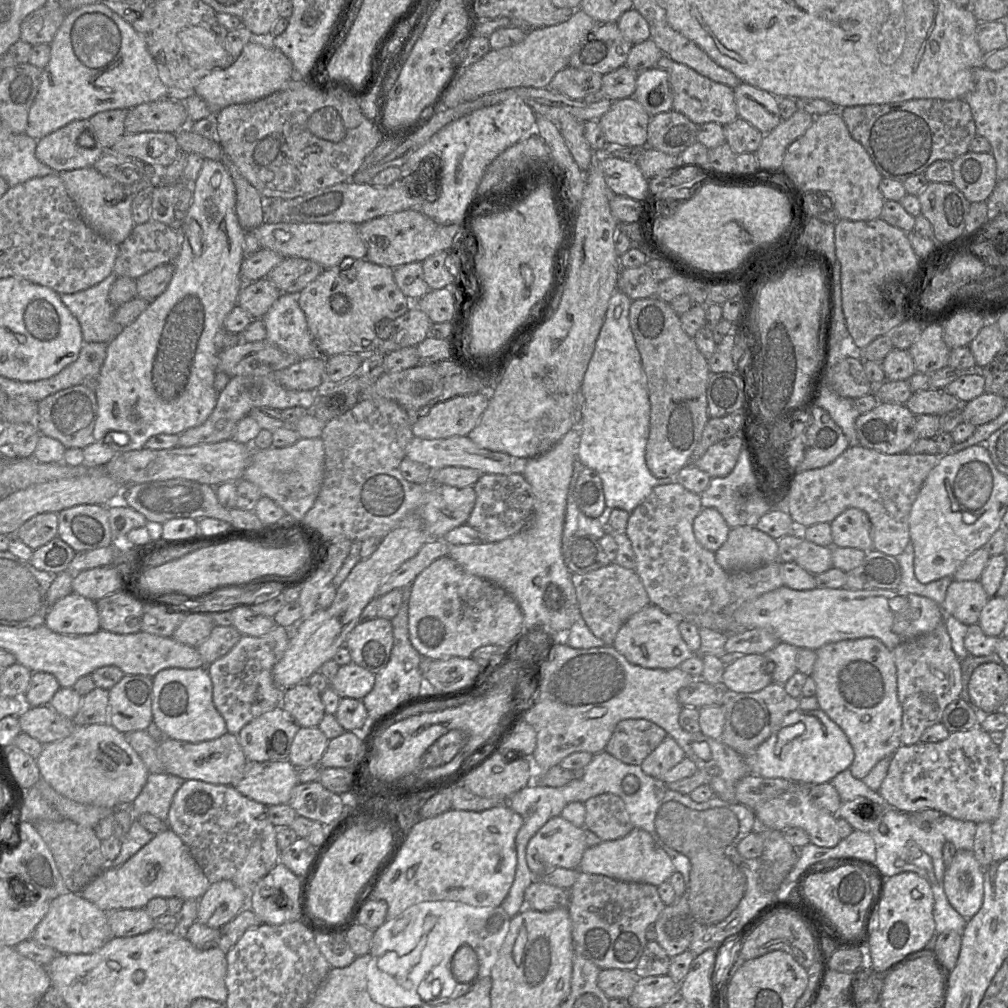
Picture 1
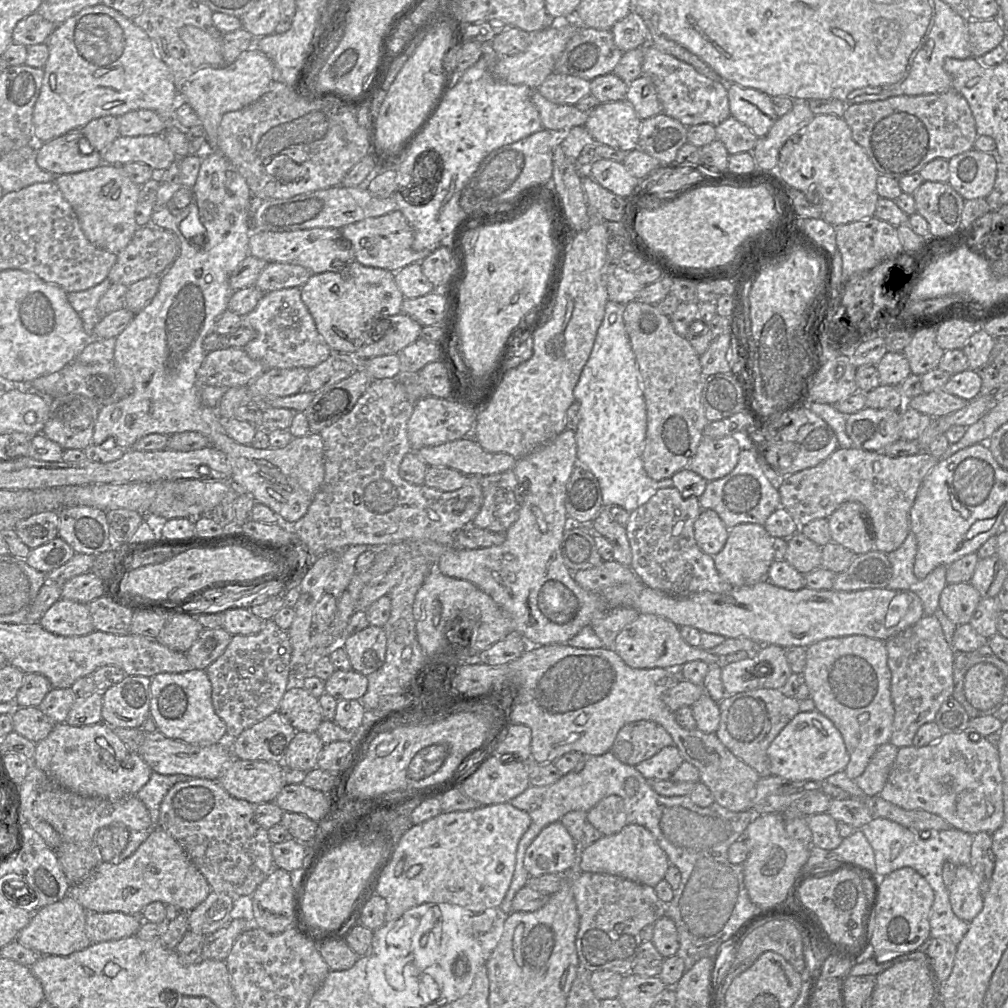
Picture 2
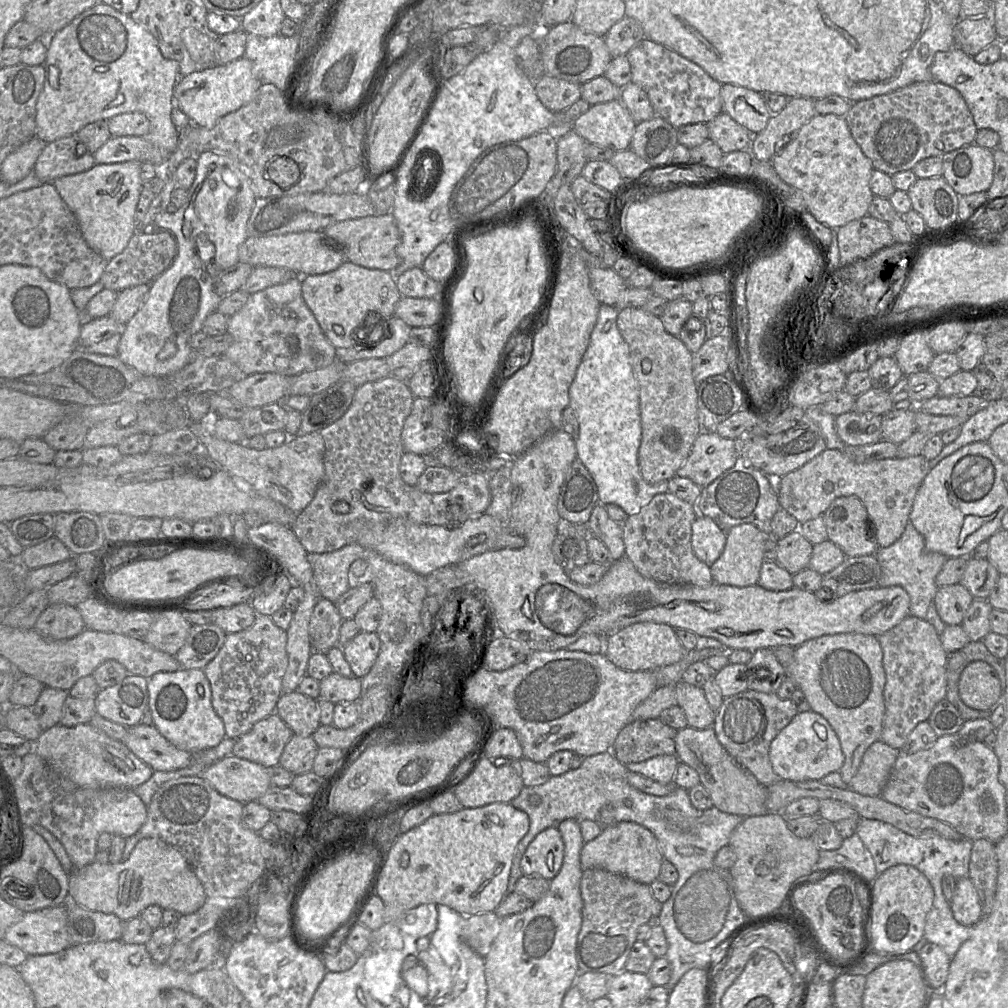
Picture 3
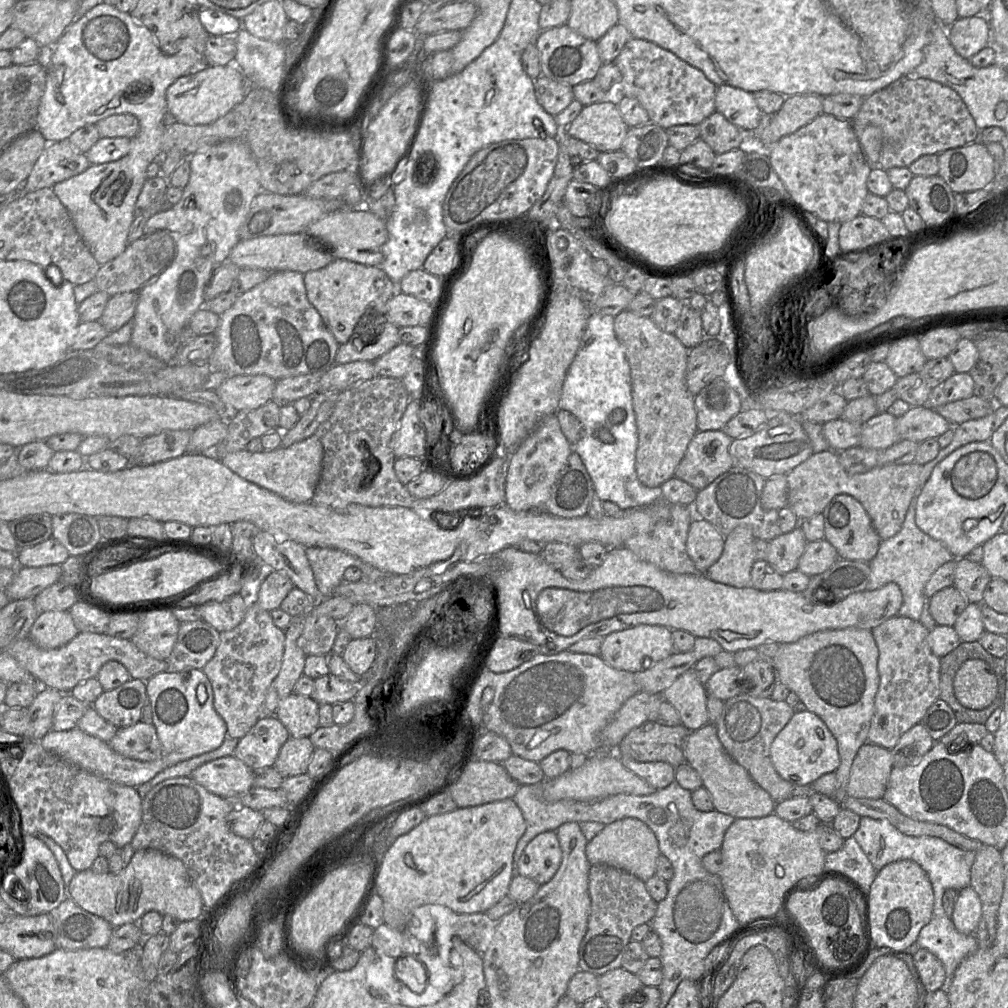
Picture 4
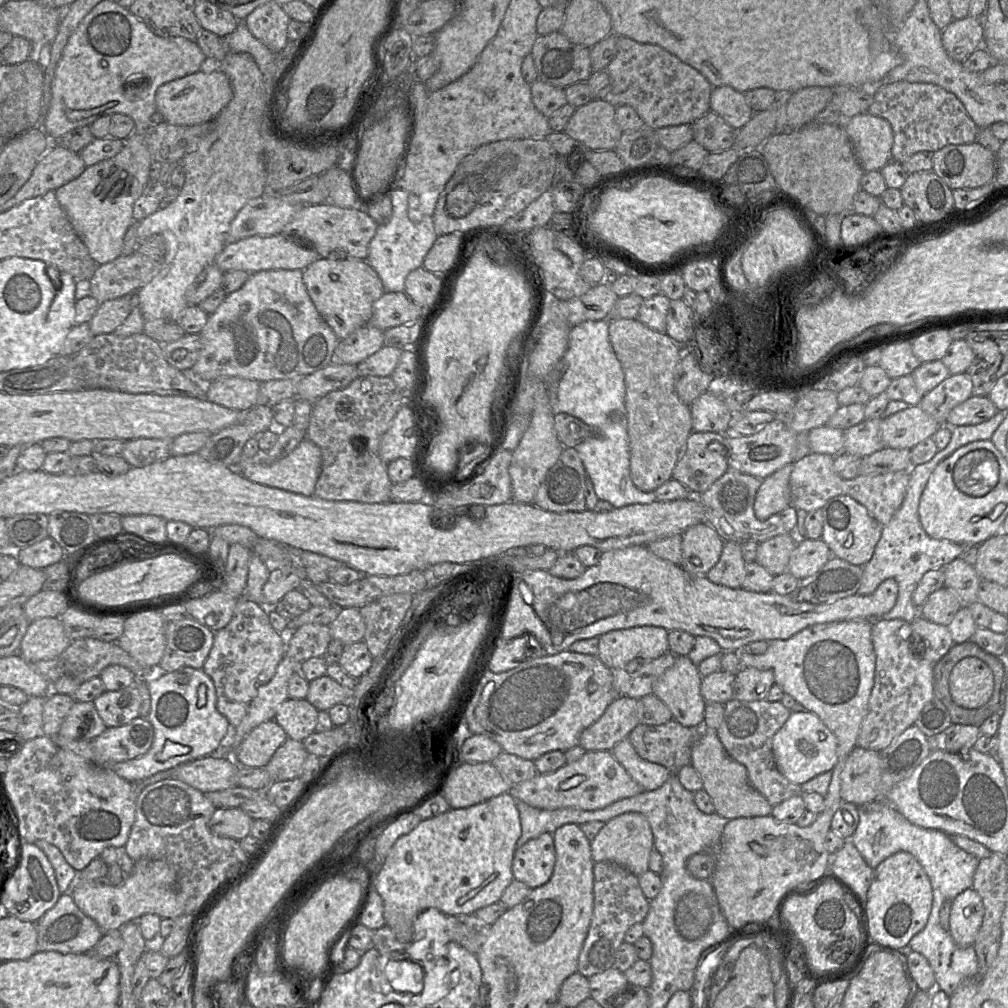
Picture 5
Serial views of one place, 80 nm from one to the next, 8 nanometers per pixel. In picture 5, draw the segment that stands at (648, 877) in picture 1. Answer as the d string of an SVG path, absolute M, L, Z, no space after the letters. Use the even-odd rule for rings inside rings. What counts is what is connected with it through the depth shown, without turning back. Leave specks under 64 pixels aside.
M637 812L621 814L608 821L591 841L592 859L596 862L616 863L636 876L649 870L649 857L654 849L654 838L647 818Z

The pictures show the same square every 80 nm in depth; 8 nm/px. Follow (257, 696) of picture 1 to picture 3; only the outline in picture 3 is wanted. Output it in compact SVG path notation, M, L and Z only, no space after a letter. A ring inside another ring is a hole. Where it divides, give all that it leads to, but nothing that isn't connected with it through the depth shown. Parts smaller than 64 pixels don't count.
M256 613L255 622L251 627L226 635L218 654L204 668L203 671L211 686L212 706L224 723L226 737L239 738L258 721L275 712L277 702L282 695L282 678L288 666L286 645L286 631L276 626L270 616Z

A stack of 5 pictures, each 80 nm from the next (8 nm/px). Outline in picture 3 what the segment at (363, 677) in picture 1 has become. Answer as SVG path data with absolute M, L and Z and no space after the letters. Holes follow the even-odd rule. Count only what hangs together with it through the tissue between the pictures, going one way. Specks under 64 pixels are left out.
M332 672L320 681L320 698L334 704L341 701L358 702L361 689L361 678L344 677Z

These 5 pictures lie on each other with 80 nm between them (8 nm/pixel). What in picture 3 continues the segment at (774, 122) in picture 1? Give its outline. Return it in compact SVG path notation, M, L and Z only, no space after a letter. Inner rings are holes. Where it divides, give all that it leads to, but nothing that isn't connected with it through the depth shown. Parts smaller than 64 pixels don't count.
M723 84L720 95L723 112L748 130L752 136L760 133L772 116L763 95L754 90Z

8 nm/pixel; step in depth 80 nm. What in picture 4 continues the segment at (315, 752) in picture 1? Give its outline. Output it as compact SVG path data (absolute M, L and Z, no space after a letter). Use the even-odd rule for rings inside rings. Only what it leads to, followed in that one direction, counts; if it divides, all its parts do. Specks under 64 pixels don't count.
M290 737L280 749L273 767L284 778L305 774L314 750L309 737Z

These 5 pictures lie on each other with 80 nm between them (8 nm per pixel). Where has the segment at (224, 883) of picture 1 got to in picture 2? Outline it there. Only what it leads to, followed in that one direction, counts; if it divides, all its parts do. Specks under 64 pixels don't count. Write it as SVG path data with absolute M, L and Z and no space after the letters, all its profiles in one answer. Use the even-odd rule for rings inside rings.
M211 891L208 897L188 913L189 931L208 936L231 921L233 898Z

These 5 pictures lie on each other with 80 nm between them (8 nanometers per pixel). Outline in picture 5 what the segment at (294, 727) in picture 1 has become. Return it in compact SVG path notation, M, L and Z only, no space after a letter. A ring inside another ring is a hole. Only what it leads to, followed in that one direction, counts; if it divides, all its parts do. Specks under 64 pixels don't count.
M274 719L265 721L243 739L232 759L246 767L265 767L287 738L284 729Z

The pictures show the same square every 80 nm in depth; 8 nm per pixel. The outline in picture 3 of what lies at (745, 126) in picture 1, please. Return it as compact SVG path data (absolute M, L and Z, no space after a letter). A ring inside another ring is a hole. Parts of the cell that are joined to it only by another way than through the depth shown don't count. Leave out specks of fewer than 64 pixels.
M721 112L706 123L711 139L724 154L750 150L751 133L734 121L727 113Z

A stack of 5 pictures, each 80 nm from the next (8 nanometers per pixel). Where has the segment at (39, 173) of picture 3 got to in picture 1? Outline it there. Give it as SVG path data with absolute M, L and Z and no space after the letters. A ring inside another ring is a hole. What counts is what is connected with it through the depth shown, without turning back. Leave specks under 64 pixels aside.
M89 119L75 120L41 138L37 141L36 158L55 173L93 167L107 151L79 145L79 136L89 126Z

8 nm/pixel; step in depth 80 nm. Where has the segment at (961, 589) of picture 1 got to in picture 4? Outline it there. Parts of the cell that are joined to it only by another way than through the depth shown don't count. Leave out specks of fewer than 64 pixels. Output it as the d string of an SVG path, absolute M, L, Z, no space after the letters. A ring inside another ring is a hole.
M955 586L943 588L928 599L929 612L937 625L953 626L968 603Z

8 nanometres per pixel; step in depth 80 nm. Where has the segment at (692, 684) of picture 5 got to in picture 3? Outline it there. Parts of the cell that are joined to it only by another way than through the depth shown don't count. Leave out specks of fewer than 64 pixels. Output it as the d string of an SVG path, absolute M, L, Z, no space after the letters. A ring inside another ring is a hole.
M680 681L675 685L677 705L686 716L689 727L712 727L716 712L710 707L702 688Z

